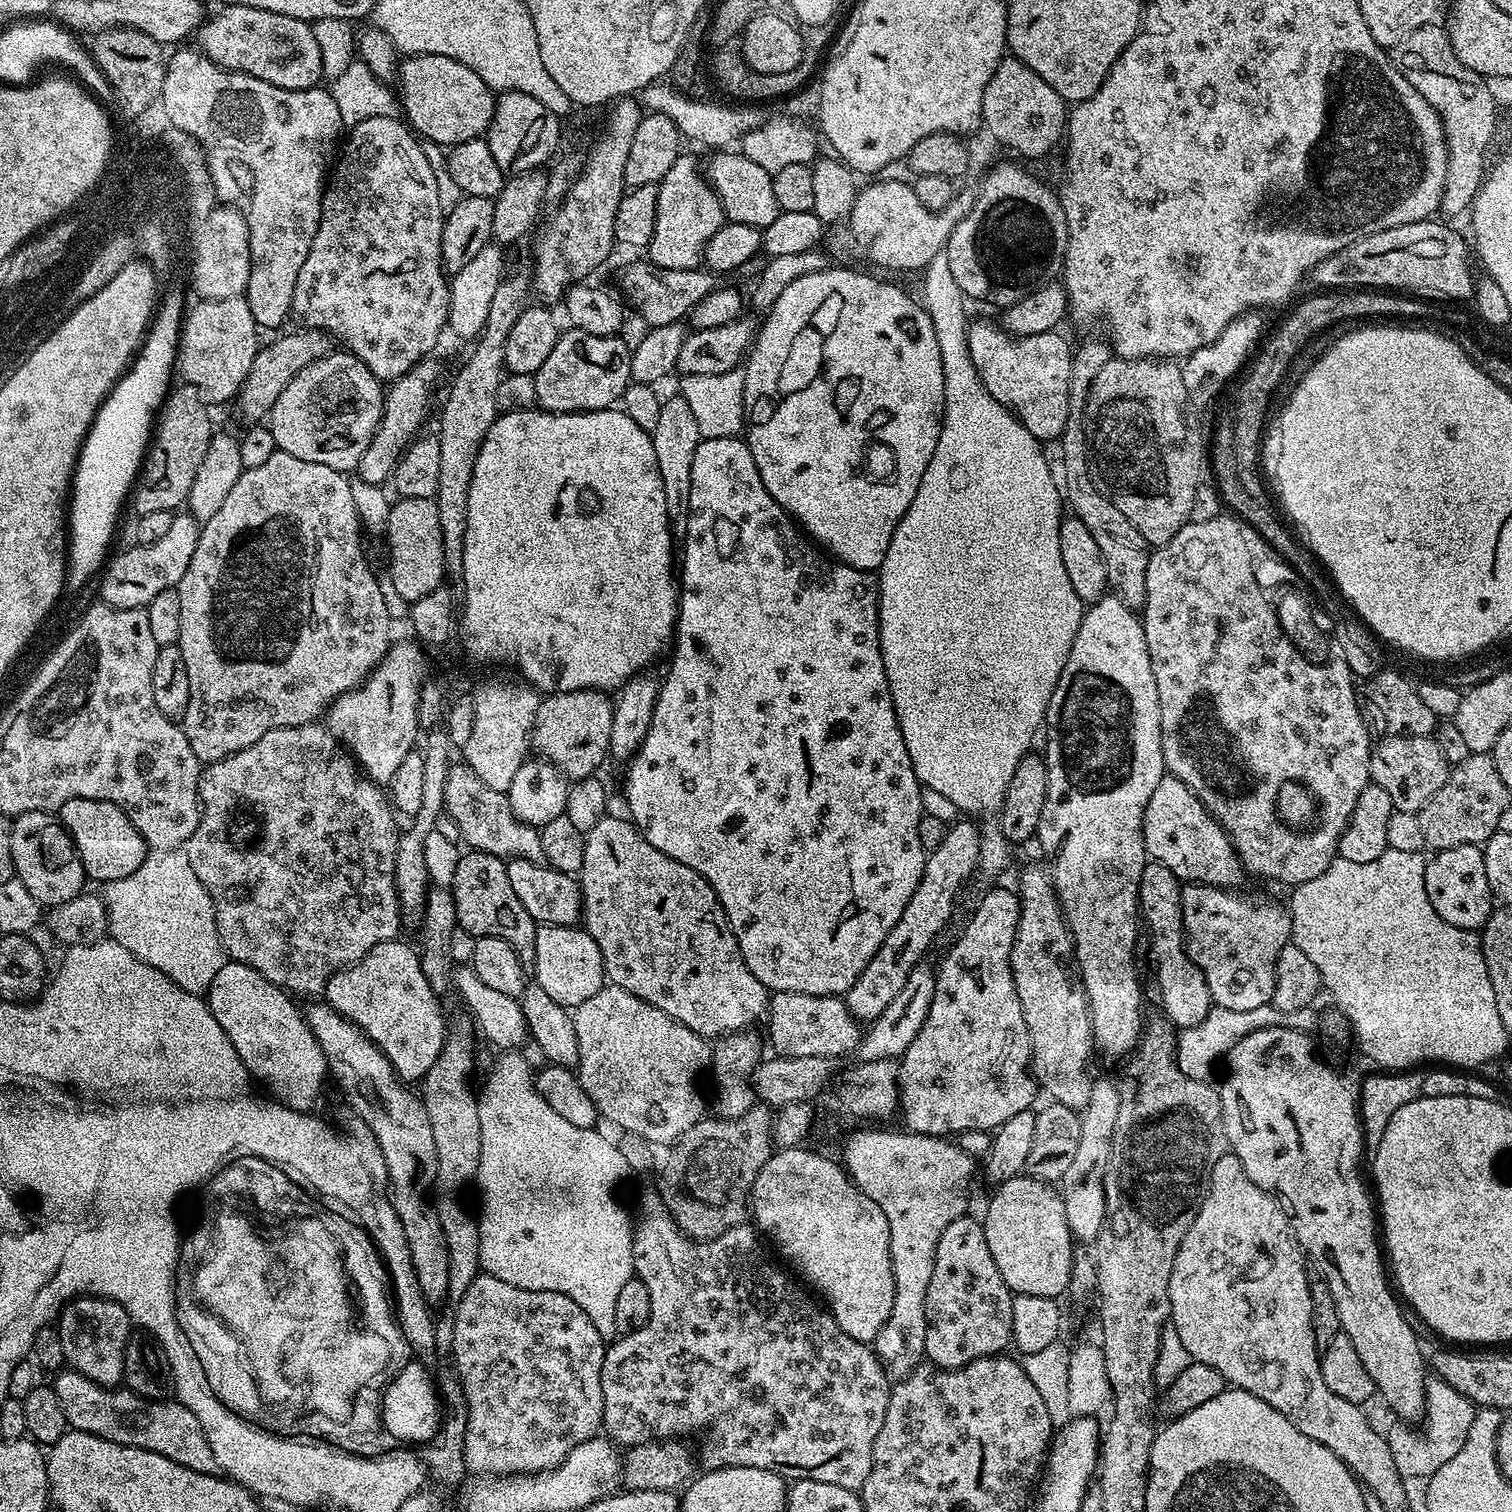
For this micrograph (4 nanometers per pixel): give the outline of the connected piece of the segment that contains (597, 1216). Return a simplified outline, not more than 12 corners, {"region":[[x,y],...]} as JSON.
{"region":[[520,1050],[478,1092],[480,1267],[606,1342],[633,1279],[616,1140]]}

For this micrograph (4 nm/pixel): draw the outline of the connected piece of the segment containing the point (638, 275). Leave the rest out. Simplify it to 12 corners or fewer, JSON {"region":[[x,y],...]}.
{"region":[[651,262],[620,272],[623,299],[657,328],[683,321],[718,287],[707,270]]}

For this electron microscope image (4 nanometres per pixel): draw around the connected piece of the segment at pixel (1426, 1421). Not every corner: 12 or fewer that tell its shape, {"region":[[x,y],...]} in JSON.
{"region":[[1440,1377],[1425,1383],[1423,1432],[1386,1432],[1394,1466],[1426,1480],[1465,1445],[1475,1405]]}

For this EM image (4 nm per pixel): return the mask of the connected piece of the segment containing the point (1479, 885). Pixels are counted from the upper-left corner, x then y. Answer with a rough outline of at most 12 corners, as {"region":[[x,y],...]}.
{"region":[[1478,844],[1424,865],[1426,898],[1450,926],[1483,929],[1494,897]]}

